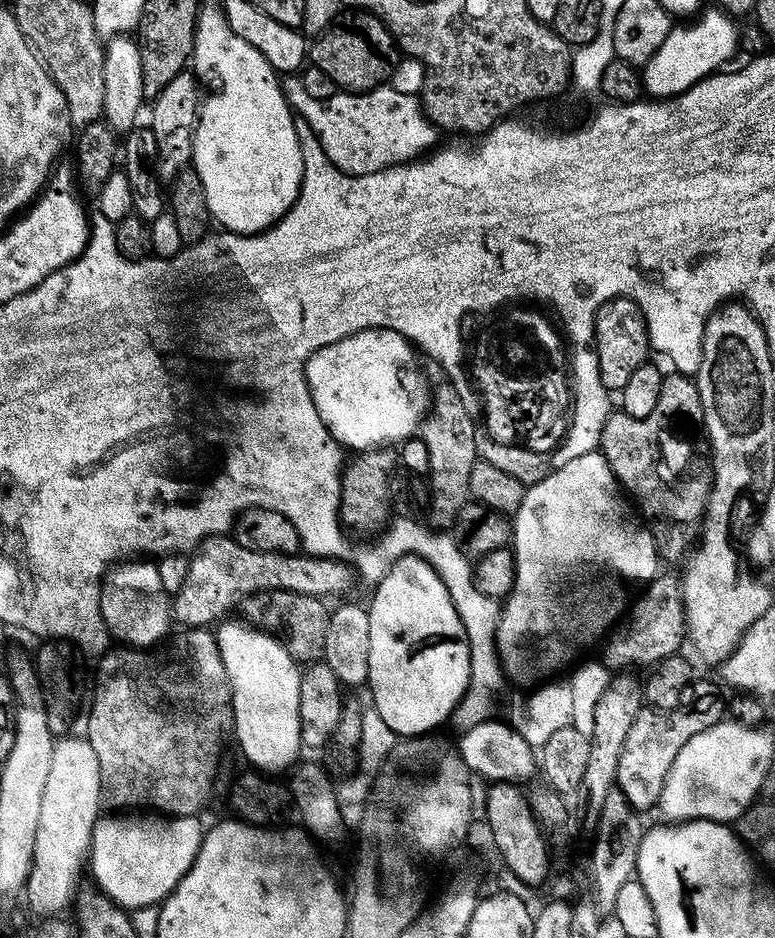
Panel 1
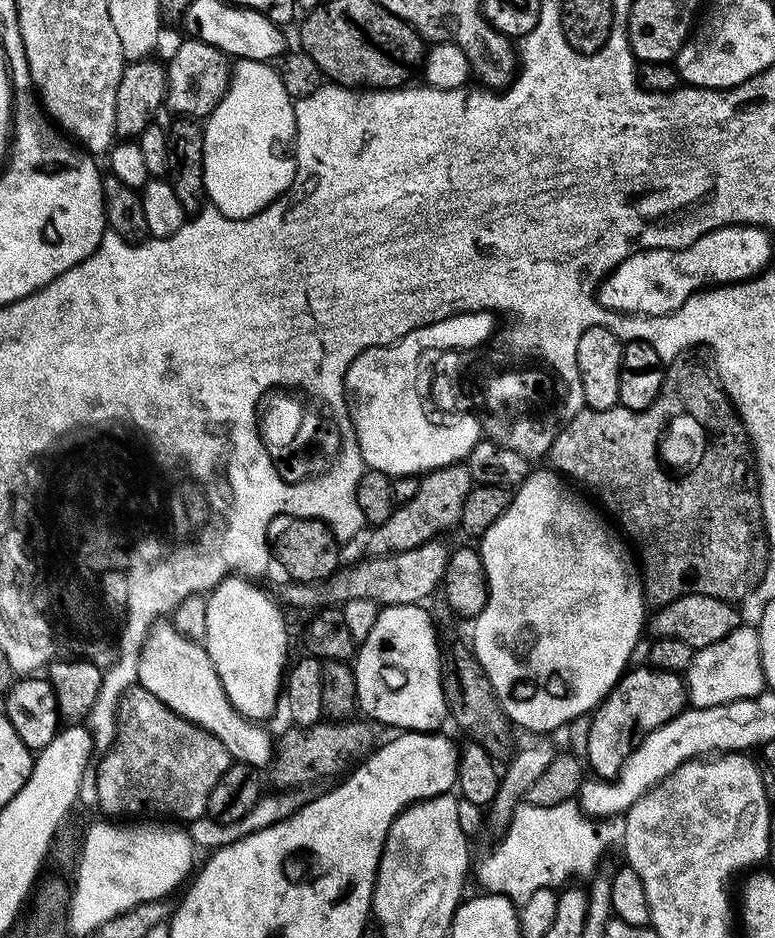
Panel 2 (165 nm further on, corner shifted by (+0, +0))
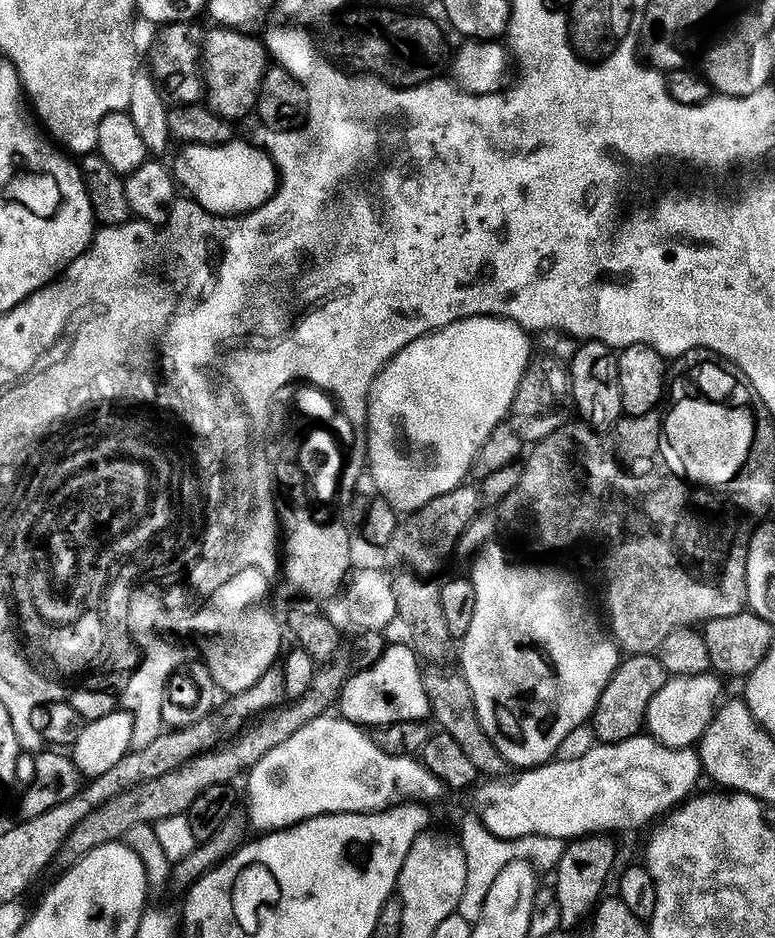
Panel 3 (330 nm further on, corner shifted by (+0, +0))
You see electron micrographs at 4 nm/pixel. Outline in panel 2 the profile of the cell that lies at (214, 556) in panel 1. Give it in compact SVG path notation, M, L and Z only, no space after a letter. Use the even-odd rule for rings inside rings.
M437 538L414 550L364 558L361 564L356 564L353 568L341 567L330 579L319 584L285 583L283 603L293 604L296 608L312 608L311 610L323 604L342 606L354 598L370 598L370 602L381 606L423 605L424 599L437 591L445 574L450 550L442 543L444 542Z

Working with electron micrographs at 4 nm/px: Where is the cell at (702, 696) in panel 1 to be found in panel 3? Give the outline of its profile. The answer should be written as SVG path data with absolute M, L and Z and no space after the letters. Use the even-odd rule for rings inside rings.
M654 654L625 655L606 682L590 717L597 741L602 744L617 744L631 736L641 735L648 719L650 698L654 698L654 694L658 694L658 690L662 690L669 679L668 671Z

